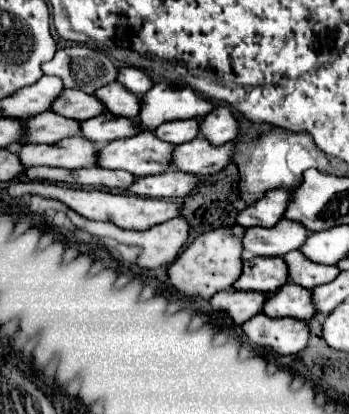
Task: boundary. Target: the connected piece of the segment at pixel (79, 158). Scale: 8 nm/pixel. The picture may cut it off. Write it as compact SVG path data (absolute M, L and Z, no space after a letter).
M82 136L64 138L56 144L24 144L18 158L28 170L30 166L56 166L56 168L88 168L96 166L98 148Z

